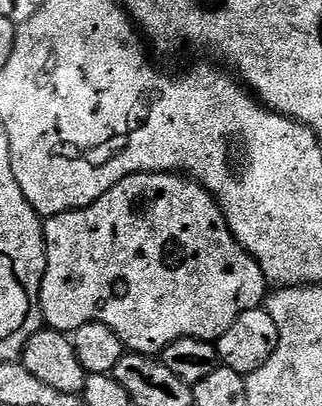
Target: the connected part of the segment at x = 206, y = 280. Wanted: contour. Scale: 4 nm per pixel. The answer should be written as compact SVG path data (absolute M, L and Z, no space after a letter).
M139 172L136 176L126 176L89 206L50 217L43 226L43 241L47 244L47 265L39 291L39 305L43 311L44 325L57 332L74 334L86 324L104 324L117 334L117 338L121 338L124 349L131 354L155 356L163 353L173 342L185 338L217 342L221 334L225 334L225 330L229 330L229 326L233 326L233 322L237 322L241 314L260 307L269 292L261 266L239 245L237 238L229 230L225 214L215 197L186 174Z

